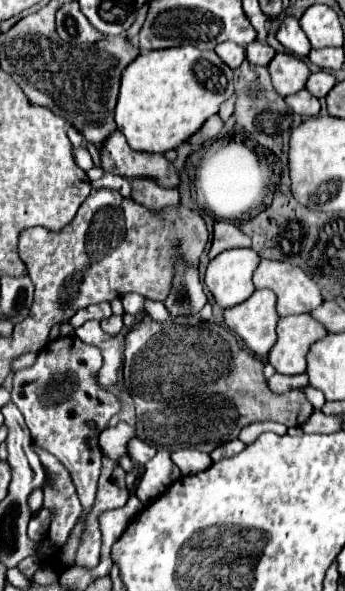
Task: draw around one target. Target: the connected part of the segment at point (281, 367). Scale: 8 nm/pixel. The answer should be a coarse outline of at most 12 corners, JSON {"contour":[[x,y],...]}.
{"contour":[[310,315],[278,319],[268,363],[306,371],[308,347],[328,331]]}

